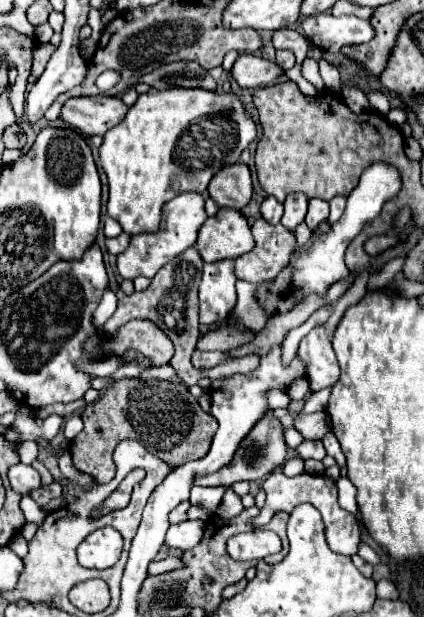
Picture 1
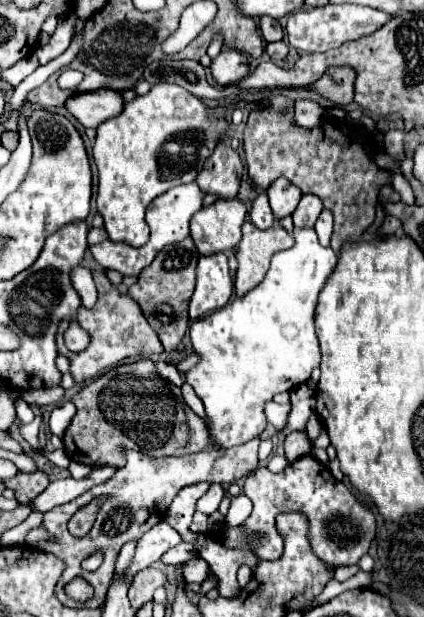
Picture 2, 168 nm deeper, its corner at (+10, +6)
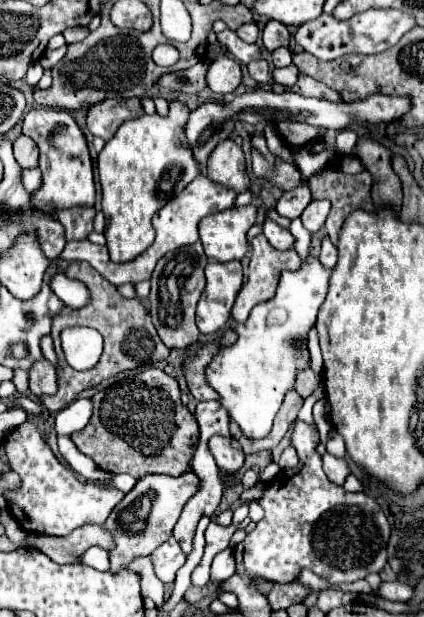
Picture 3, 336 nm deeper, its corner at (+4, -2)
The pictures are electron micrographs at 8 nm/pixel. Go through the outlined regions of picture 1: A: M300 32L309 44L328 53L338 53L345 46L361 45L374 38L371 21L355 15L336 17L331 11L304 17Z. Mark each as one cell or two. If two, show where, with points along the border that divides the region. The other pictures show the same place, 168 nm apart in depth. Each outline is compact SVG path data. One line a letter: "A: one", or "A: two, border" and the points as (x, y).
A: one

